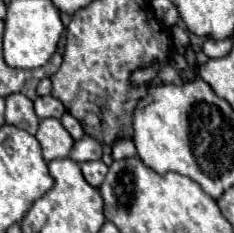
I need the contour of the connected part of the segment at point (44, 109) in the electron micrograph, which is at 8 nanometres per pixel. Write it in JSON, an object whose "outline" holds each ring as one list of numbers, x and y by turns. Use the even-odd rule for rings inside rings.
{"outline":[[42,96,34,100,34,108,38,118,62,118,62,114,66,112,64,104,60,100,56,100,54,96]]}

